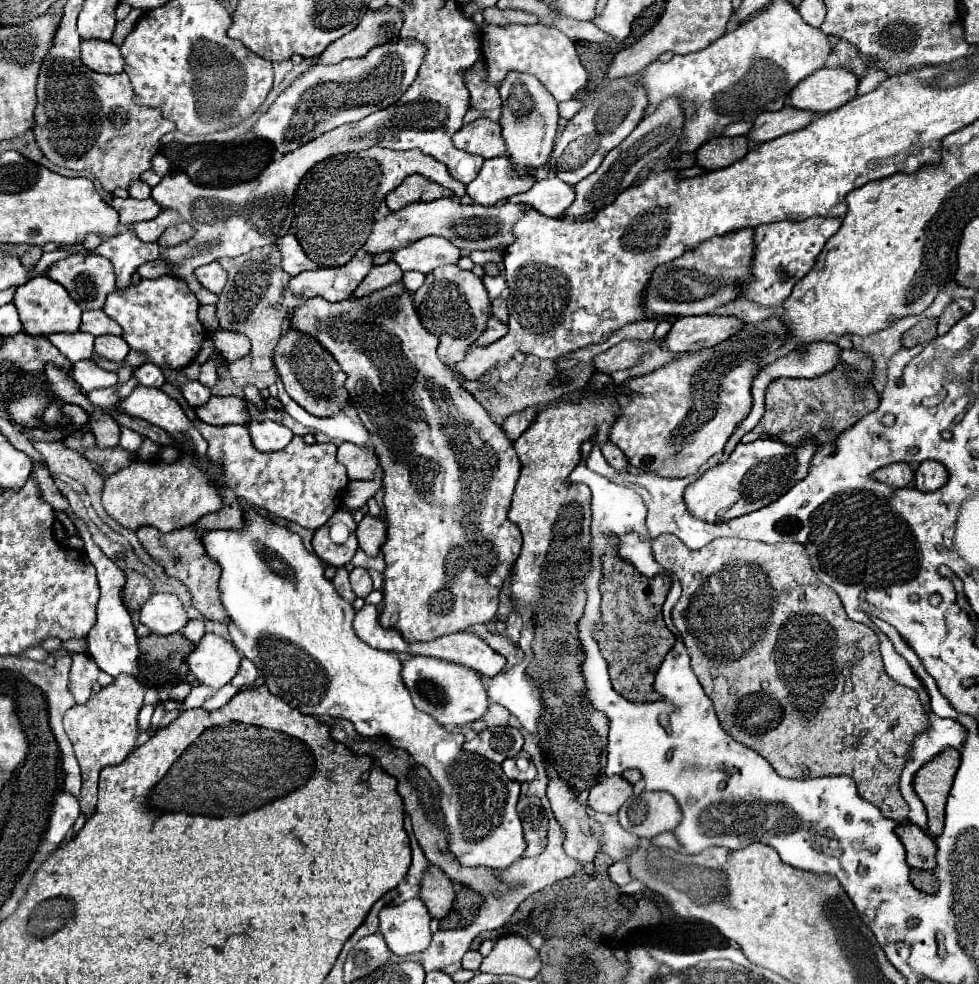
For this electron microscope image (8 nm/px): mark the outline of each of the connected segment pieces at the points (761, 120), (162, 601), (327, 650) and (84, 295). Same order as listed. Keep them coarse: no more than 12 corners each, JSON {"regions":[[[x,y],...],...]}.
{"regions":[[[782,107],[758,115],[746,137],[772,141],[806,127],[814,113]],[[156,593],[140,623],[156,635],[182,631],[188,615],[176,595]],[[208,531],[270,693],[424,765],[462,865],[526,849],[520,783],[414,707],[296,533]],[[70,255],[50,267],[82,311],[114,291],[106,257]]]}

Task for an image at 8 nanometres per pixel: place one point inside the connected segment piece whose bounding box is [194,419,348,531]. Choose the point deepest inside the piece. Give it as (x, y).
(302, 483)

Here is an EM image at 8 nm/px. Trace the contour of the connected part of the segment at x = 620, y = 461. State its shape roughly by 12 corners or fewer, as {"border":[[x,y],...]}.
{"border":[[612,441],[602,443],[602,455],[616,471],[628,467],[624,453]]}

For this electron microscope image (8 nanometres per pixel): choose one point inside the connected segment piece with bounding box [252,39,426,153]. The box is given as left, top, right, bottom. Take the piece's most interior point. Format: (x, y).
(324, 97)

